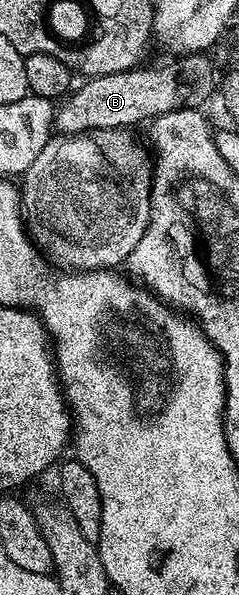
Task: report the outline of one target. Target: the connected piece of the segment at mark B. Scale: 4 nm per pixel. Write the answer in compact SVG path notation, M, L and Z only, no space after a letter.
M190 57L186 67L174 63L171 67L139 65L131 71L111 75L96 75L85 80L83 87L75 86L57 104L54 112L54 131L59 136L109 132L111 129L130 129L133 123L149 121L181 107L197 108L201 99L215 94L214 75L202 68L201 58Z

